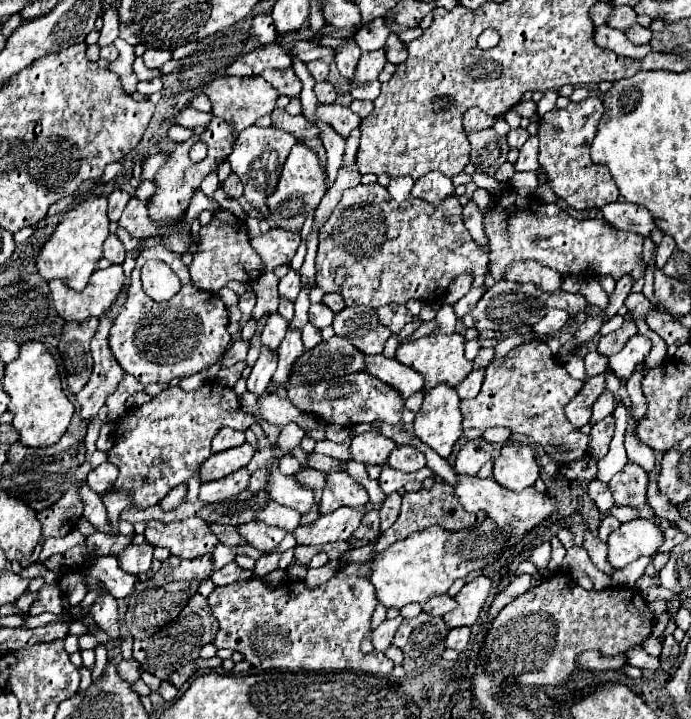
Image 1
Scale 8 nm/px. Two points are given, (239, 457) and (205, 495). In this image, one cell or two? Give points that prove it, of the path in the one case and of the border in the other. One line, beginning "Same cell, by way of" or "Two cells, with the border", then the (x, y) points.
Two cells, with the border (202, 484), (218, 481), (238, 471), (241, 467), (247, 466)

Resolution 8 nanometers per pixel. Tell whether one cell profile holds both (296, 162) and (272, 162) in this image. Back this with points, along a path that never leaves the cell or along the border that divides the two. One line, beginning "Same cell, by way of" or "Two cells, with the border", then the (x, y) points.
Two cells, with the border (270, 217), (267, 199), (277, 188), (283, 165), (293, 145), (296, 145), (298, 142)

